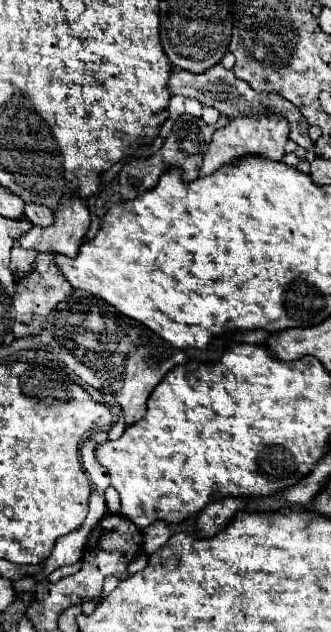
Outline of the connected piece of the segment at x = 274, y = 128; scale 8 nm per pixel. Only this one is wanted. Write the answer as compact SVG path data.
M260 114L258 118L232 118L224 128L218 128L212 136L204 162L200 166L200 176L208 176L218 170L222 164L228 164L246 154L262 154L270 160L282 160L284 144L288 140L290 126L286 126L286 118L270 118L270 114Z

